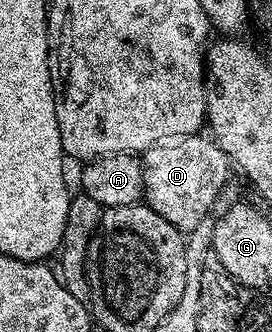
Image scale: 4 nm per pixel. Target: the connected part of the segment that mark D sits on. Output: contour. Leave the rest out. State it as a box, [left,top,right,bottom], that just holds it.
[141,136,228,232]

